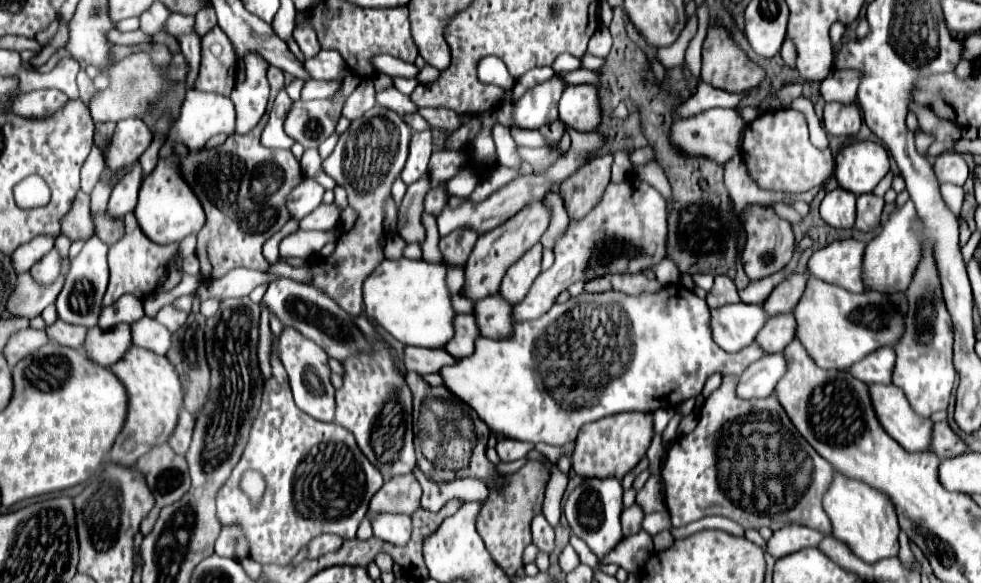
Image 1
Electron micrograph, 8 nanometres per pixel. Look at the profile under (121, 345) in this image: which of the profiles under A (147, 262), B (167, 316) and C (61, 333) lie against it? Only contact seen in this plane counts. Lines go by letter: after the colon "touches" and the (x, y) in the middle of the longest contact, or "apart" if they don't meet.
A: apart
B: apart
C: touches (84, 339)

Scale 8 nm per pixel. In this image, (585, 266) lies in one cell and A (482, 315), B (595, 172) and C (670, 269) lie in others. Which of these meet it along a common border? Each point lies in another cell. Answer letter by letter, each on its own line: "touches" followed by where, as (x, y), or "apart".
A: touches (511, 314)
B: touches (594, 207)
C: touches (657, 263)

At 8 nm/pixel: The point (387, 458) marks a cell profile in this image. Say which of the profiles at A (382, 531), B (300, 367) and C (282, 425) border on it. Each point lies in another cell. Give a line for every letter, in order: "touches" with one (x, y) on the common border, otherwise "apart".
A: apart
B: touches (335, 406)
C: touches (366, 456)

